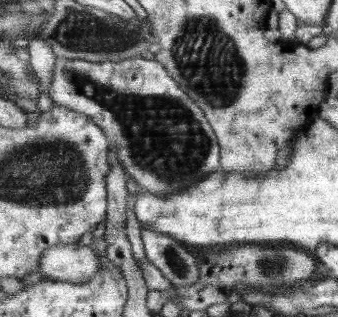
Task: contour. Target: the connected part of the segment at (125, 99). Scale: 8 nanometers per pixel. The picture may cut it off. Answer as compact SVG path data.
M134 57L122 63L59 58L53 75L50 96L53 104L85 114L102 128L108 136L112 158L121 160L125 171L142 190L160 196L178 193L222 168L219 138L203 107L172 78L164 63L155 58Z

